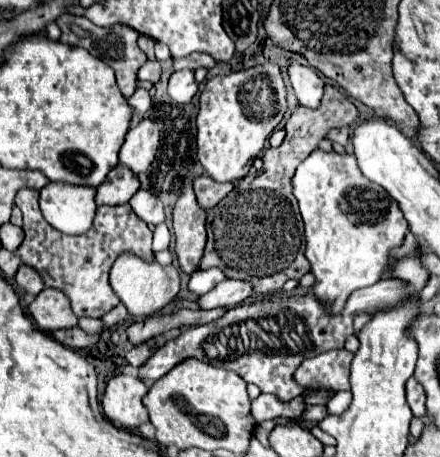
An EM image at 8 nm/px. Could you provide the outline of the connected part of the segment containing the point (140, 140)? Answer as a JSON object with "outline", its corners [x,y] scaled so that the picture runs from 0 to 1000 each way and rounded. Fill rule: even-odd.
{"outline":[[[325,260],[293,282],[284,313],[270,330],[270,352],[307,383],[330,379],[357,339],[361,309],[366,300],[357,274],[343,260]]]}

